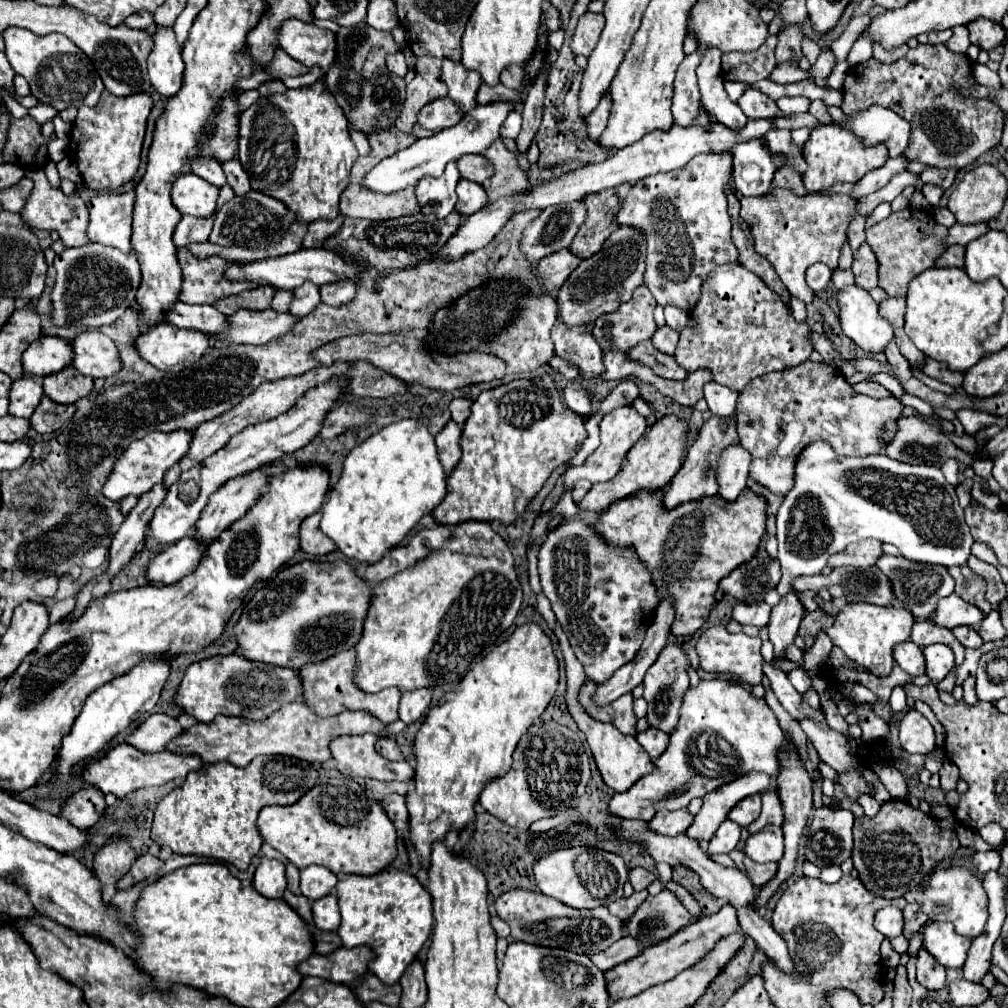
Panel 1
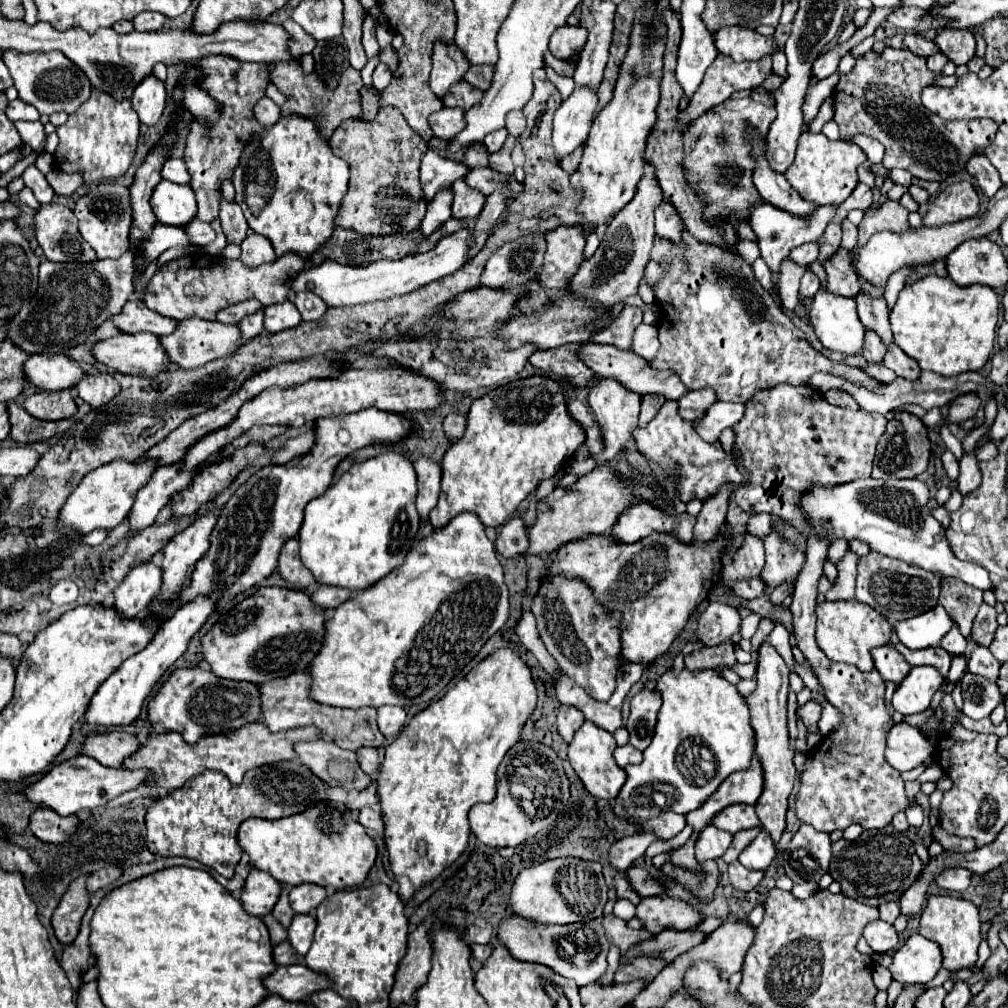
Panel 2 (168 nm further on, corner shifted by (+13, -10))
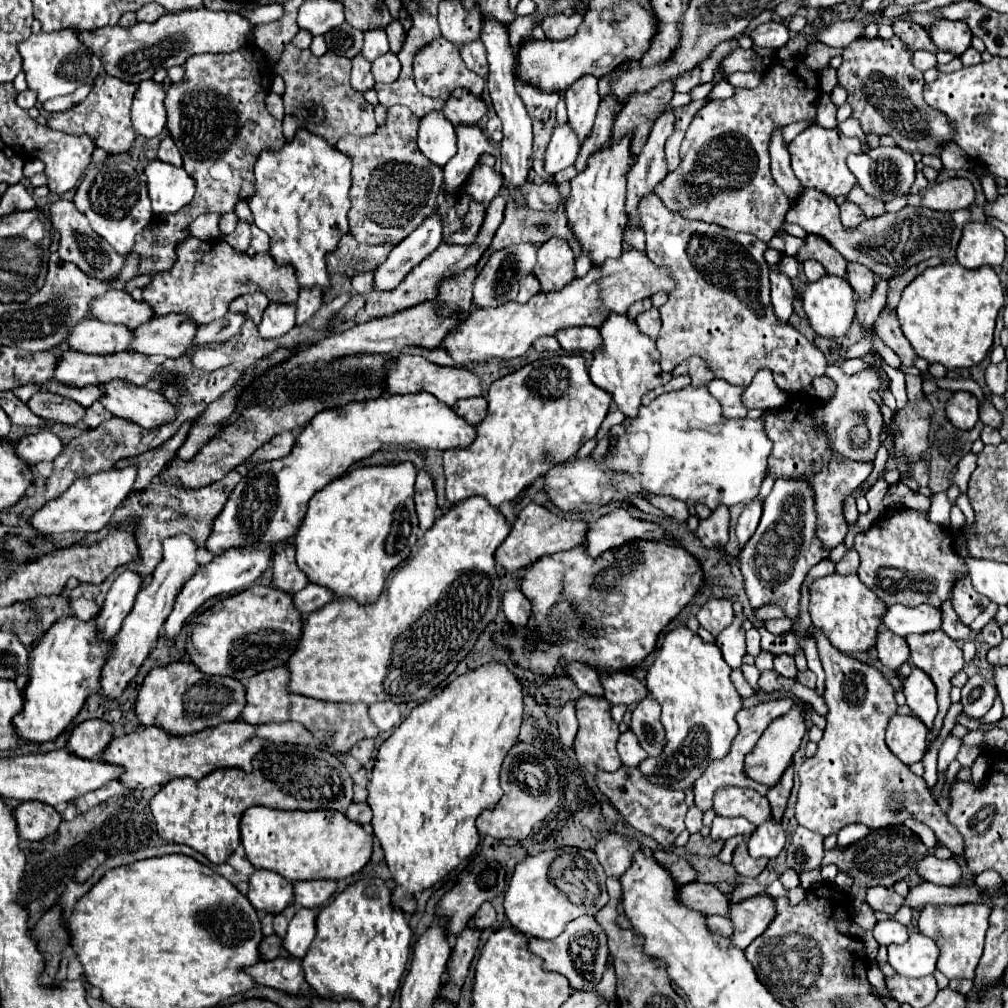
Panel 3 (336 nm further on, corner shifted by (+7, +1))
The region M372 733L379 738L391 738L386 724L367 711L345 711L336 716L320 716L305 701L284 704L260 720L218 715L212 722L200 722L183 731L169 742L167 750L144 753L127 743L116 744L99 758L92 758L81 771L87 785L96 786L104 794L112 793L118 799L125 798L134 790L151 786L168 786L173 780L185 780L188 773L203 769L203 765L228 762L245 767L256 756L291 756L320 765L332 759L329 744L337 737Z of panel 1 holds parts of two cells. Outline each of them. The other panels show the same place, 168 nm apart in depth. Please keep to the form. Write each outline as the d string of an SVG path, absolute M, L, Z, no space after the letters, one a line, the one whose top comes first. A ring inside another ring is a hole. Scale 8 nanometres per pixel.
M305 701L284 704L260 720L218 715L212 722L200 722L183 731L167 745L167 751L176 754L196 754L203 765L228 762L236 767L245 767L256 756L291 756L320 765L332 759L329 744L337 737L372 733L379 738L391 738L386 724L367 711L345 711L336 716L320 716L309 708Z
M127 743L116 744L99 758L92 758L85 769L81 771L87 785L96 786L104 794L112 793L118 799L125 798L134 790L151 786L168 786L173 780L185 780L188 773L203 769L200 756L196 754L176 754L163 752L144 753Z

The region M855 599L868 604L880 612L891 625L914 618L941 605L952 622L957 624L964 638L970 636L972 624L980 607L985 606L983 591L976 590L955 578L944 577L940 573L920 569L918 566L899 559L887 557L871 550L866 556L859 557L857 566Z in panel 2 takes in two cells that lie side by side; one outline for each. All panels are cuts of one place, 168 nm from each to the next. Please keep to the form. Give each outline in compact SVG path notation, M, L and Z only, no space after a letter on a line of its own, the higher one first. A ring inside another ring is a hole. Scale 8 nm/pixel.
M875 550L859 557L857 572L854 598L880 612L891 625L938 606L940 583L944 577L940 573L931 573L930 570L881 555Z
M943 577L938 605L943 606L964 638L970 636L972 624L980 607L985 606L983 591L976 590L955 578Z

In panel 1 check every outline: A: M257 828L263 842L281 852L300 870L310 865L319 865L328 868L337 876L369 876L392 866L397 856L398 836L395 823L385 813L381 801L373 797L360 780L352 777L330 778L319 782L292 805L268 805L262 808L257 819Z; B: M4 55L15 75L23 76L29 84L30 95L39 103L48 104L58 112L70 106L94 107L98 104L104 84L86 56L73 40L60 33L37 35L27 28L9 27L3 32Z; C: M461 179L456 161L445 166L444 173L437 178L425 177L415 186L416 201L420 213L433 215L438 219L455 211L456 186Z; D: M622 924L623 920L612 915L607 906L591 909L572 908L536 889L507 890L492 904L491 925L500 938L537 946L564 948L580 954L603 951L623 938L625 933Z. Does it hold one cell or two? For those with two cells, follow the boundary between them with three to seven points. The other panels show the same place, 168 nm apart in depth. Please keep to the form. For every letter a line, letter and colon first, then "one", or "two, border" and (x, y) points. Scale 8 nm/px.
A: one
B: one
C: one
D: two, border (492, 912), (507, 925), (510, 930), (510, 939)

